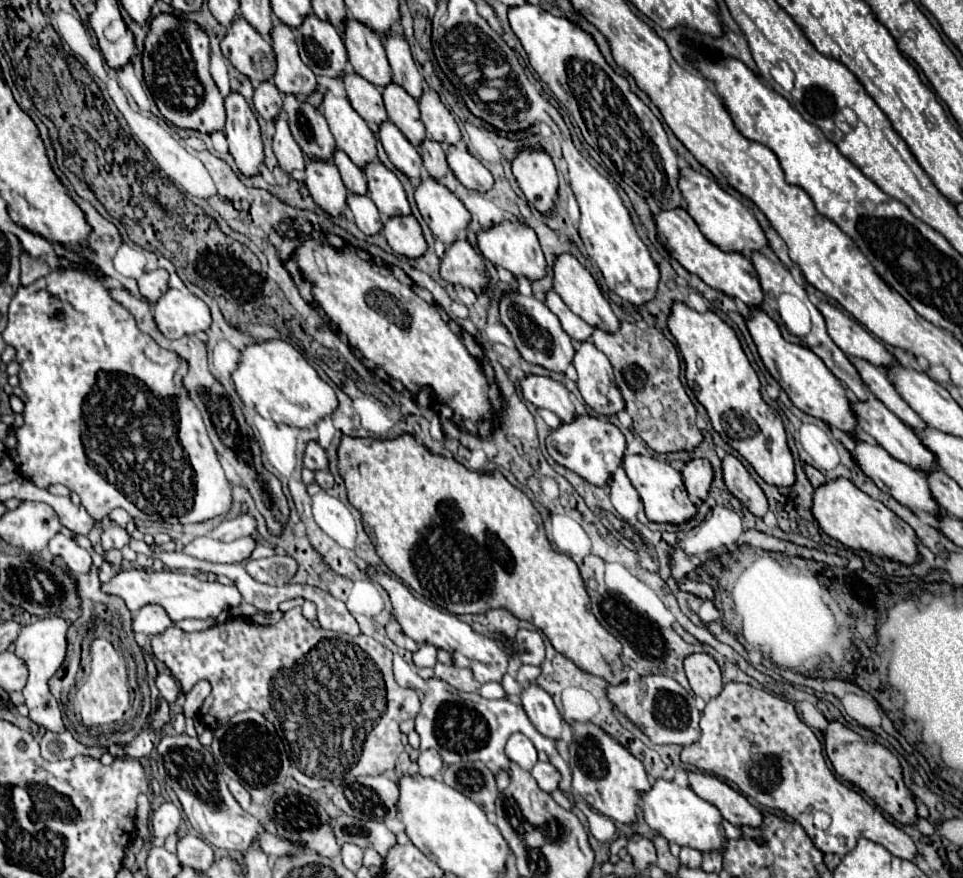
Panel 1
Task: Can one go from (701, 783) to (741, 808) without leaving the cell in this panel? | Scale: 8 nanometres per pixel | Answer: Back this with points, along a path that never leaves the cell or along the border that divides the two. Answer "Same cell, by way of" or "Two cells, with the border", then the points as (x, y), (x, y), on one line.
Same cell, by way of (722, 788)

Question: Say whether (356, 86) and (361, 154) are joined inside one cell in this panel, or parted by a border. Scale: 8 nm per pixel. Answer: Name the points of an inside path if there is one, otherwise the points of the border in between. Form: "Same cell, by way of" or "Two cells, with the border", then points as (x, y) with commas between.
Two cells, with the border (347, 98), (351, 102), (351, 107), (355, 109), (355, 111), (359, 113), (359, 115), (368, 123), (368, 126), (370, 126), (370, 128), (374, 130)

